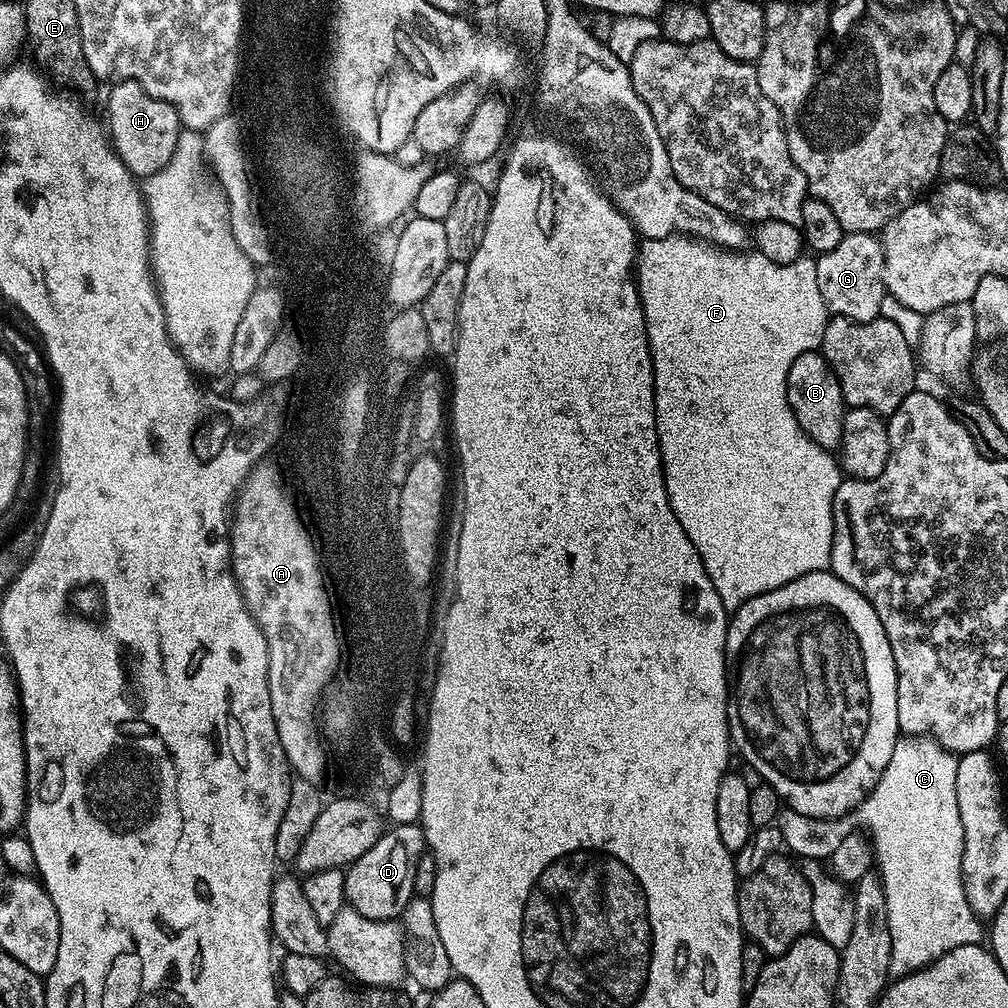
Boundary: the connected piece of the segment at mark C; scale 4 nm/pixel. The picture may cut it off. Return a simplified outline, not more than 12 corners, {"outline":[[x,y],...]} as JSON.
{"outline":[[901,735],[855,809],[893,977],[986,928],[966,902],[957,757]]}

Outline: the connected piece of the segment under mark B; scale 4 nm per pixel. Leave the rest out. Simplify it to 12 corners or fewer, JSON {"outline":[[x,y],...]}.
{"outline":[[819,351],[798,354],[786,394],[808,437],[839,449],[842,386]]}

